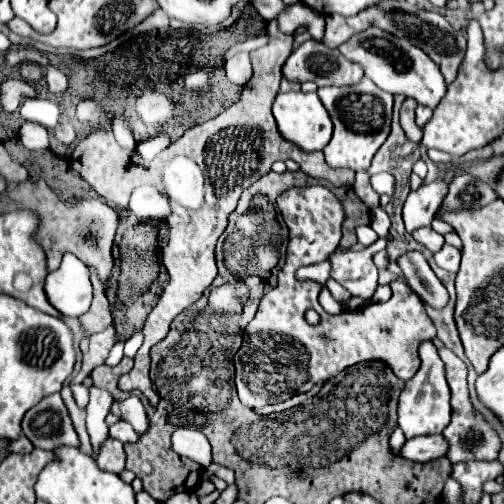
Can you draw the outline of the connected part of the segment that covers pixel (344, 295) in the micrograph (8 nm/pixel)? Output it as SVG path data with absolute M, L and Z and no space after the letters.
M333 278L328 279L326 287L334 299L340 304L344 303L351 297L351 294Z

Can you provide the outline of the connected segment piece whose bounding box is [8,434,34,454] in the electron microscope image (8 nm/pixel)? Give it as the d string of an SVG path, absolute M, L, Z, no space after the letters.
M24 434L20 436L20 440L16 440L16 442L12 440L12 442L10 442L10 446L8 446L8 450L10 450L10 452L20 452L20 454L28 454L32 448L34 448L34 446L32 446L32 442L30 442Z

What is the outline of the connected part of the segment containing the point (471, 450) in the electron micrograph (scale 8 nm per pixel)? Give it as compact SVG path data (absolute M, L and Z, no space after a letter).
M448 348L440 350L440 358L446 368L446 380L452 390L452 422L444 430L444 438L448 440L450 448L446 452L446 458L456 464L456 462L470 462L470 460L496 460L500 452L500 436L492 428L492 424L486 422L486 418L476 412L476 408L470 402L470 392L468 392L468 368L466 364Z

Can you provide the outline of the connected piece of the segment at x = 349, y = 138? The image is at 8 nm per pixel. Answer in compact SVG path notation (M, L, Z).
M364 78L360 84L346 86L346 88L318 88L318 96L328 110L334 134L332 140L324 146L324 156L328 166L332 168L350 168L354 172L368 170L368 164L380 144L388 138L390 132L390 118L392 118L392 94L376 88L372 80Z

